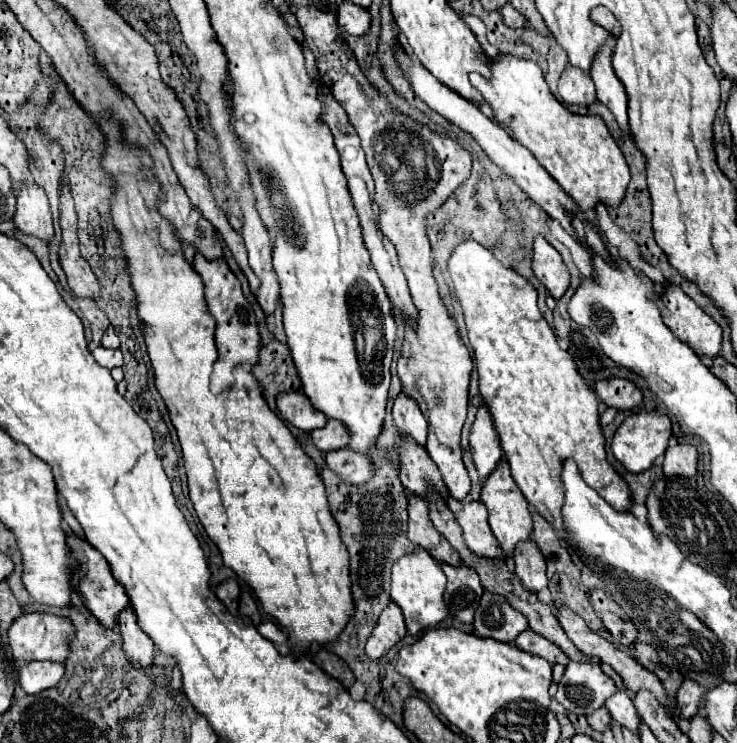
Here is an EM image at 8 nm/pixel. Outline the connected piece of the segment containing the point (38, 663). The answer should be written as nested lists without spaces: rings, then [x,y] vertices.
[[[33,660],[23,664],[19,670],[19,684],[27,694],[37,694],[55,686],[65,672],[63,662],[49,662],[49,660]]]

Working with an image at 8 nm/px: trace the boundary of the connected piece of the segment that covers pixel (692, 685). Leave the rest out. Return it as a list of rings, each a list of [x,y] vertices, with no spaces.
[[[685,680],[685,684],[681,684],[677,694],[677,704],[681,710],[687,710],[687,718],[683,720],[691,720],[699,712],[699,702],[703,692],[705,690],[701,690],[701,686],[695,680]]]

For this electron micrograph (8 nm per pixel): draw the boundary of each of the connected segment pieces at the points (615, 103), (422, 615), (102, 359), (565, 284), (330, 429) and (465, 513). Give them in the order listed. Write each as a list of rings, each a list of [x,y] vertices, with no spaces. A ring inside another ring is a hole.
[[[601,48],[597,52],[597,60],[593,60],[593,68],[589,70],[595,88],[597,88],[597,100],[603,102],[617,118],[617,124],[623,132],[629,130],[627,124],[627,94],[623,84],[617,80],[613,68],[611,68],[611,50]]]
[[[417,548],[415,552],[399,558],[393,564],[391,572],[391,598],[393,602],[403,610],[407,632],[411,636],[417,636],[425,628],[431,628],[439,622],[443,622],[449,616],[449,608],[443,600],[445,592],[445,574],[437,560],[431,558],[431,554],[423,548]]]
[[[99,346],[99,348],[93,350],[93,356],[95,356],[97,364],[103,366],[103,368],[107,368],[107,370],[123,366],[123,354],[121,354],[121,350],[109,350],[109,348]]]
[[[539,234],[533,242],[533,274],[539,282],[549,290],[549,294],[559,300],[563,292],[569,288],[569,270],[561,258],[561,254]]]
[[[329,420],[325,428],[313,430],[311,438],[321,452],[339,450],[349,444],[349,432],[345,432],[345,424],[341,424],[339,420]]]
[[[481,500],[465,504],[463,510],[455,514],[455,518],[463,528],[467,546],[475,554],[487,556],[487,558],[501,558],[503,556],[503,552],[501,552],[501,548],[497,544],[497,538],[493,536],[493,532],[489,528],[487,508],[485,508],[485,504]]]

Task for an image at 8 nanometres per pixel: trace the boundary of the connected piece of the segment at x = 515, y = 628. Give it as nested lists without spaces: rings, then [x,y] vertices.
[[[485,590],[481,596],[473,626],[477,636],[499,642],[513,642],[523,630],[529,628],[521,612],[517,612],[503,596],[497,596],[489,590]]]

